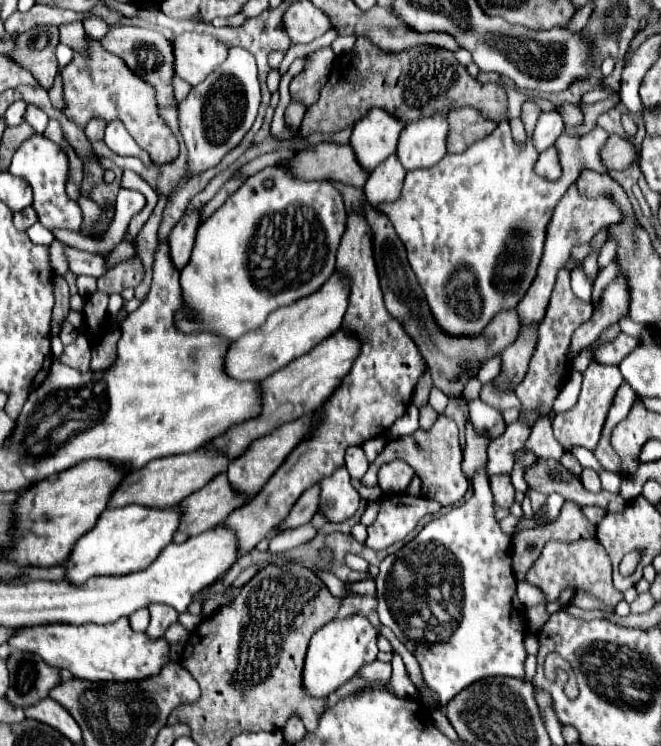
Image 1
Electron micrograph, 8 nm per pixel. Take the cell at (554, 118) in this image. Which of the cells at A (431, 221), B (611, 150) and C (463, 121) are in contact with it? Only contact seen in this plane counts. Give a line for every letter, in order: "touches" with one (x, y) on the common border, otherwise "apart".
A: touches (533, 143)
B: apart
C: apart

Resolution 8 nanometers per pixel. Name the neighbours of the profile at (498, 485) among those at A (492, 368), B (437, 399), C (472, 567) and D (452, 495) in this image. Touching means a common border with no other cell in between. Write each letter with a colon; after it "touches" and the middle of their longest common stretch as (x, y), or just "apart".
A: apart
B: apart
C: touches (491, 491)
D: apart

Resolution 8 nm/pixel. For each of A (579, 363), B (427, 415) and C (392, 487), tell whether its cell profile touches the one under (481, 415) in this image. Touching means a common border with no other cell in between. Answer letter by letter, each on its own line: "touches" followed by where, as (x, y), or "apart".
A: apart
B: apart
C: apart

